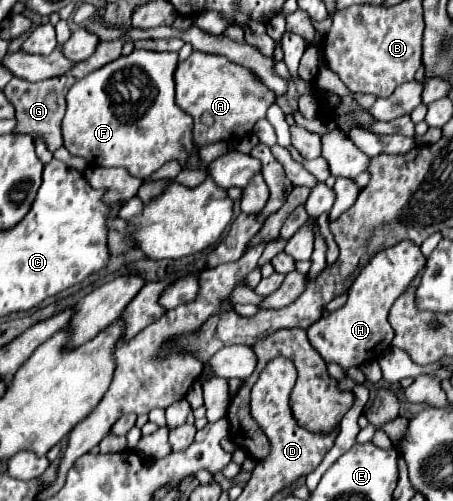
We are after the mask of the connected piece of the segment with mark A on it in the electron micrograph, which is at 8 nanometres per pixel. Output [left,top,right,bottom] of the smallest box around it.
[175,51,275,168]

